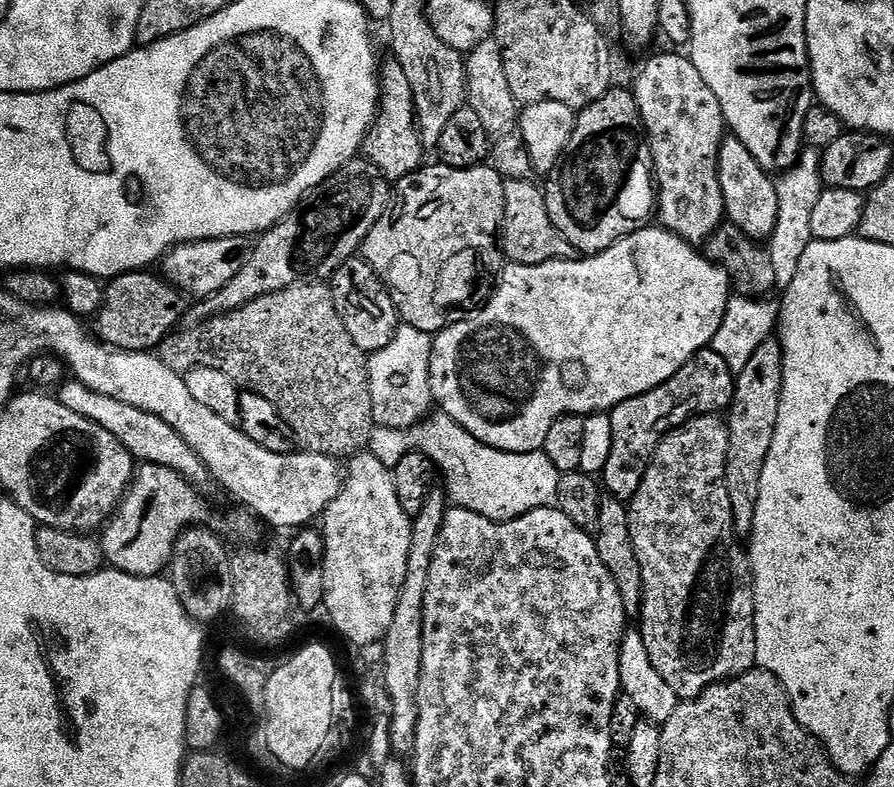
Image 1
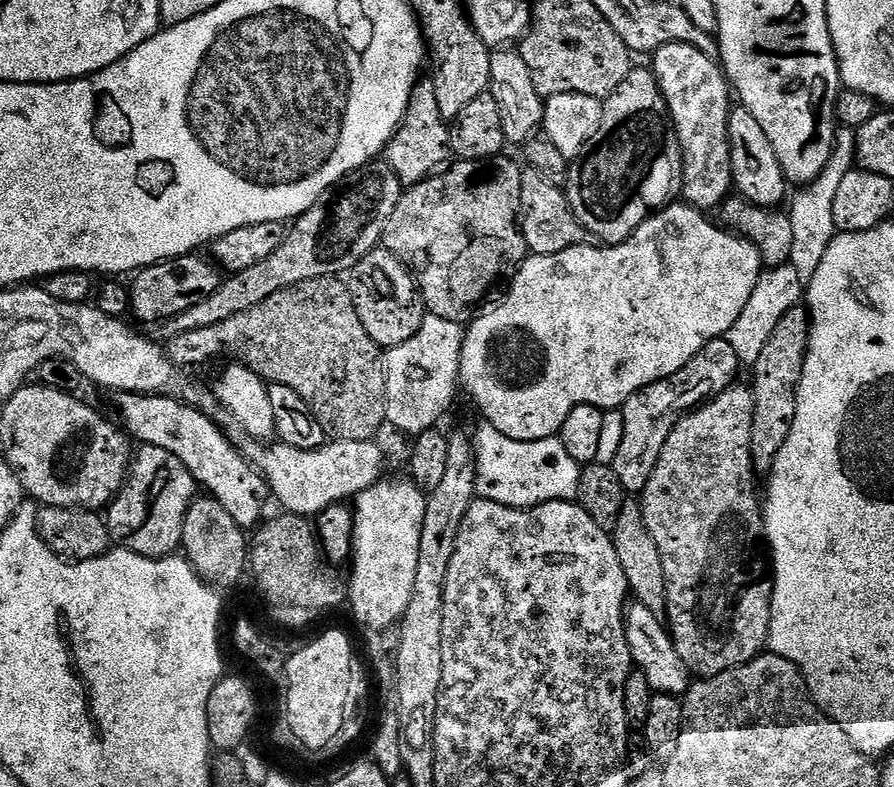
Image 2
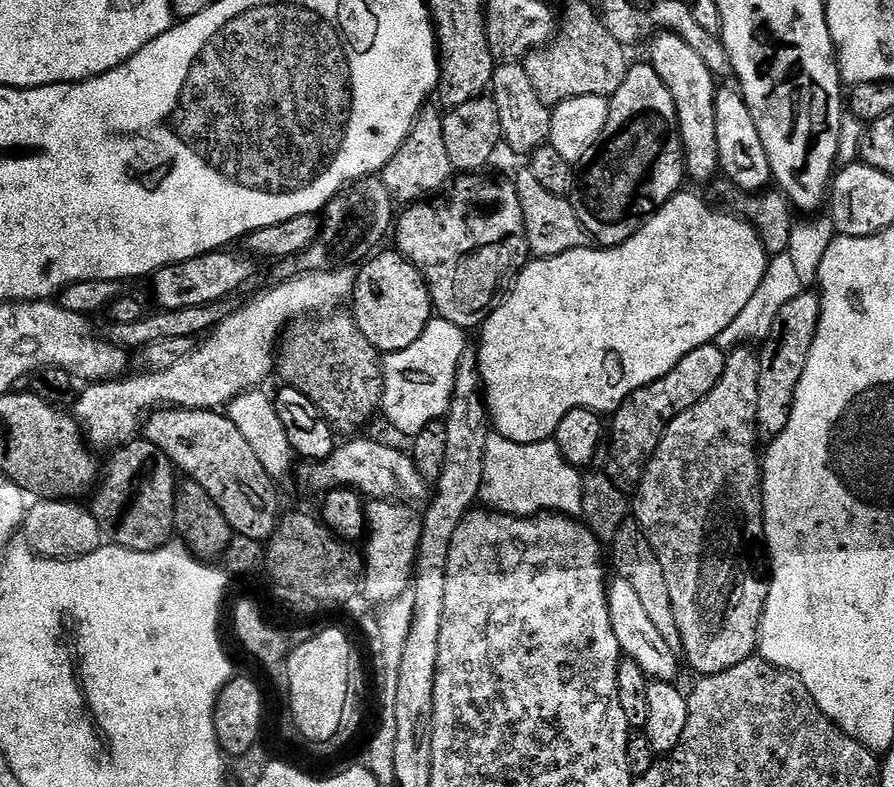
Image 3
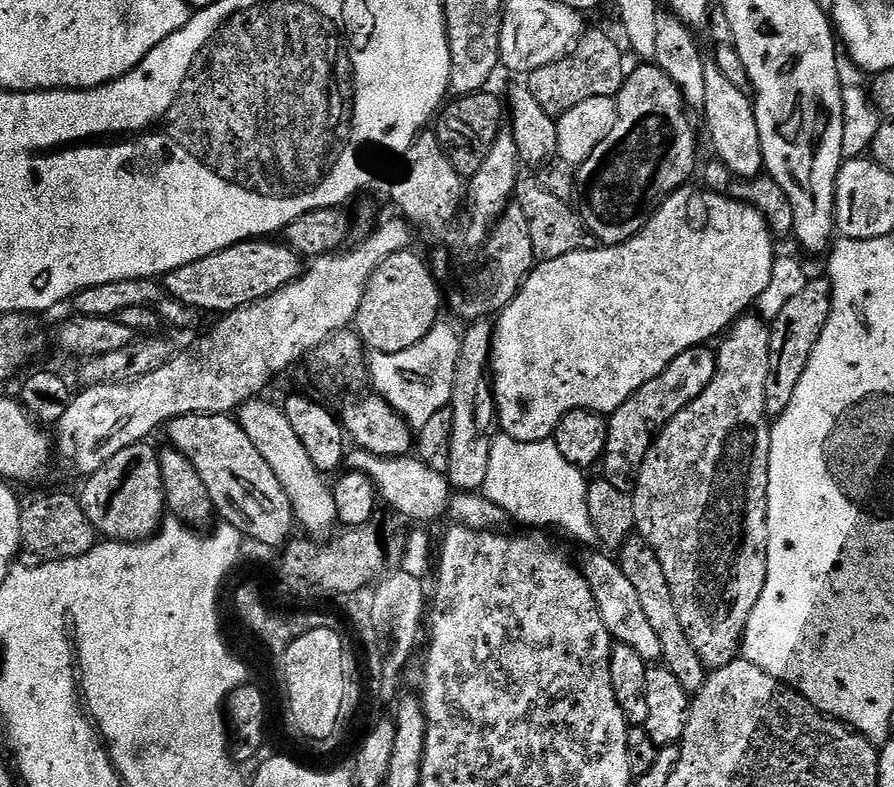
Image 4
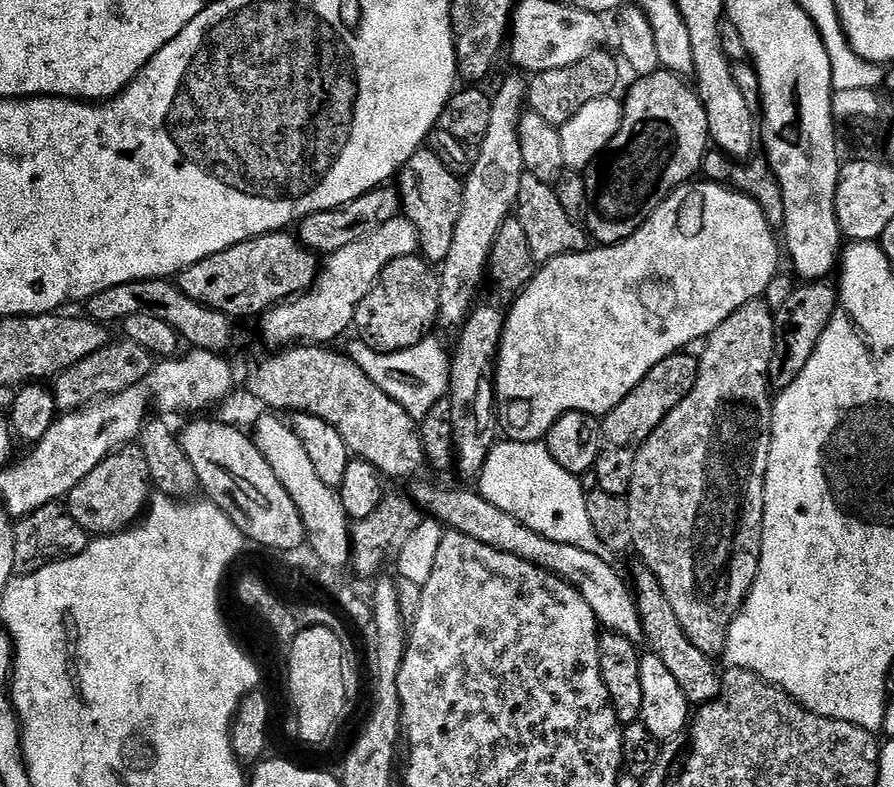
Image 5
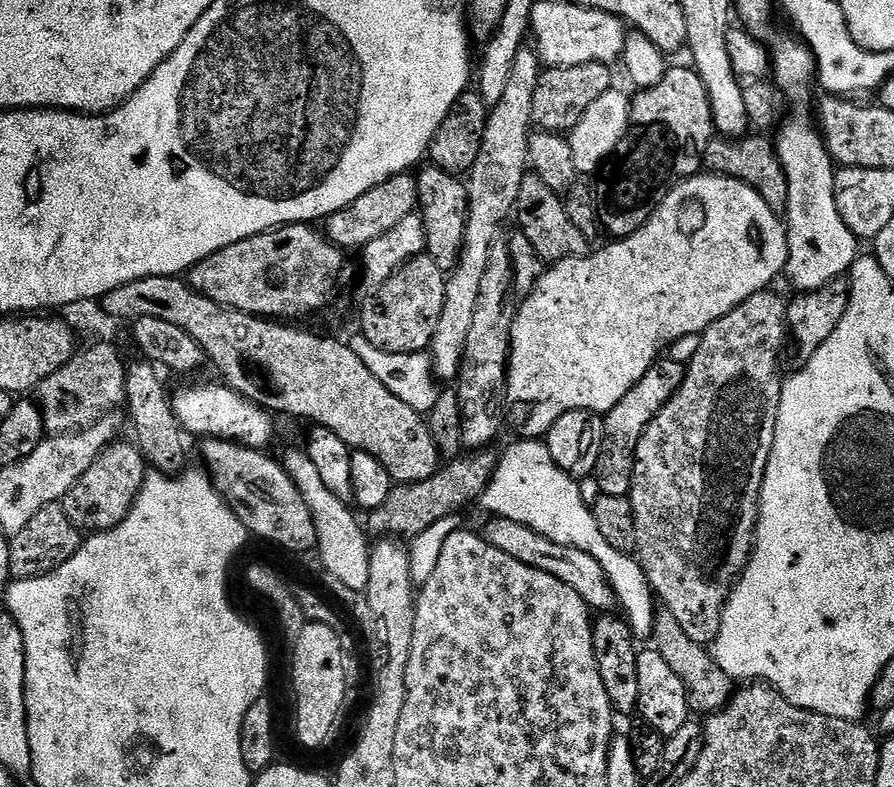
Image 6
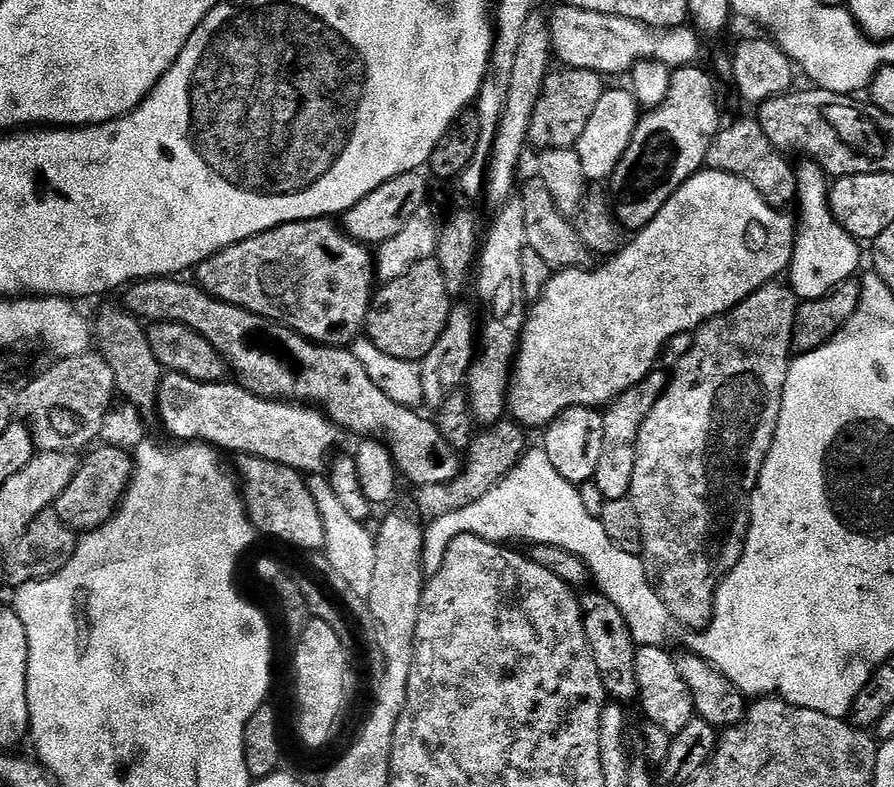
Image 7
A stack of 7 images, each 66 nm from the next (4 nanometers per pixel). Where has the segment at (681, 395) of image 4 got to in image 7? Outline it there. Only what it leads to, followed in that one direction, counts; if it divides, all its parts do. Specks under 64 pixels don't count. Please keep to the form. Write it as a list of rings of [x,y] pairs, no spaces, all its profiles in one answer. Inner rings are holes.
[[[653,370],[642,378],[630,390],[617,396],[611,404],[603,409],[604,433],[602,434],[602,459],[598,461],[598,470],[594,477],[594,485],[601,492],[604,500],[623,500],[632,491],[634,482],[634,462],[636,461],[636,439],[642,430],[642,422],[646,422],[646,414],[654,410],[654,402],[662,398],[670,376],[666,371]]]

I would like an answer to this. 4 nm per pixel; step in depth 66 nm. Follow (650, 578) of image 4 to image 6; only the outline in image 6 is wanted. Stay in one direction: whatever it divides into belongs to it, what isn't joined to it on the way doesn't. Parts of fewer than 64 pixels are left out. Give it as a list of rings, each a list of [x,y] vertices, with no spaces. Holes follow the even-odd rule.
[[[662,608],[657,611],[655,622],[652,624],[650,644],[662,656],[663,661],[670,666],[670,669],[678,674],[679,681],[685,686],[688,704],[693,713],[721,712],[727,706],[734,695],[732,676],[726,674],[726,670],[722,670],[718,666],[718,662],[705,645],[694,642],[694,638],[686,638],[686,630],[682,630],[682,626],[668,609]]]

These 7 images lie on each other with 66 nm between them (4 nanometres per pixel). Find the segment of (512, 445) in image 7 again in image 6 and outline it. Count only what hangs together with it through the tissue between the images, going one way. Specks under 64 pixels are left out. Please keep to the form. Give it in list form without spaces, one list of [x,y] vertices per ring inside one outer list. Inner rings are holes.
[[[476,450],[447,461],[441,471],[422,482],[396,484],[390,490],[390,498],[386,498],[386,502],[382,502],[382,506],[375,508],[367,517],[367,531],[376,538],[411,538],[430,530],[434,522],[442,522],[442,518],[460,514],[463,508],[470,507],[475,500],[477,503],[492,481],[497,463],[495,451]]]

